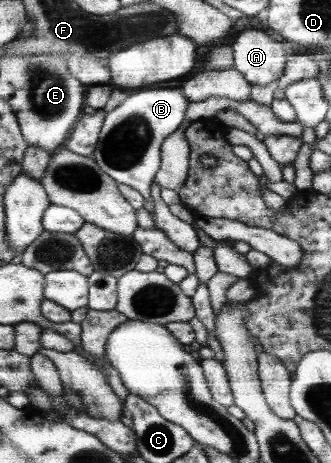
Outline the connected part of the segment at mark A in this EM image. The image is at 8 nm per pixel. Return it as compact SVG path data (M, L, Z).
M244 30L238 34L238 38L231 45L233 50L233 66L249 83L259 85L274 84L286 70L286 64L290 58L290 52L284 42L276 42L272 36L260 32L260 30Z

